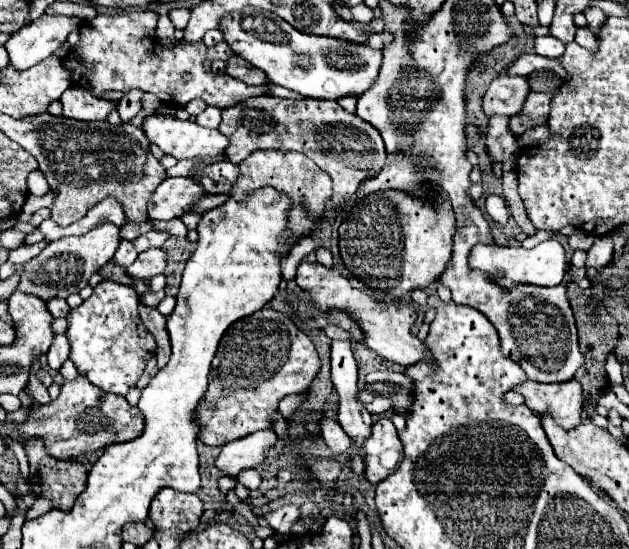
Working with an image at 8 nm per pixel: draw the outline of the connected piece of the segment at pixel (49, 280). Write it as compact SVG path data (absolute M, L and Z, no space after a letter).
M100 223L96 229L88 231L82 237L62 237L58 241L52 241L38 257L24 265L16 291L30 293L42 301L50 301L54 297L66 299L72 293L80 293L88 285L88 279L114 257L118 243L120 233L112 223Z

